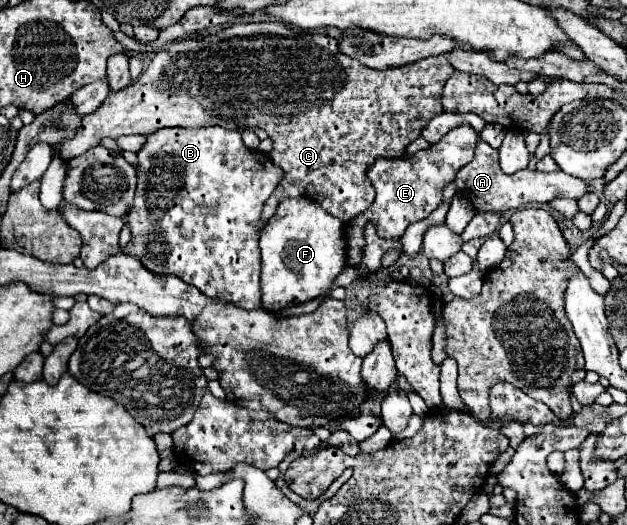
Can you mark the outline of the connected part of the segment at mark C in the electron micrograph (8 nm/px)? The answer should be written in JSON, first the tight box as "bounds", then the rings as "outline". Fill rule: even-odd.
{"bounds":[59,21,453,231],"outline":[[[271,21],[271,23],[239,23],[239,25],[231,25],[231,27],[225,27],[225,29],[219,29],[219,31],[203,31],[203,37],[201,39],[191,39],[189,35],[189,41],[191,41],[191,59],[189,63],[183,63],[183,65],[147,65],[147,69],[141,73],[139,79],[135,79],[131,85],[127,85],[125,89],[121,91],[113,91],[109,93],[109,97],[103,101],[103,105],[85,115],[83,117],[83,125],[81,129],[75,133],[73,139],[65,141],[59,145],[59,155],[63,159],[71,159],[71,157],[77,157],[81,153],[85,153],[89,147],[101,143],[101,137],[111,137],[111,139],[117,139],[121,135],[133,135],[133,133],[139,133],[139,135],[149,135],[161,127],[189,127],[189,129],[195,129],[195,127],[209,127],[209,125],[219,125],[223,129],[241,129],[241,127],[261,127],[263,131],[267,131],[267,135],[273,139],[273,151],[271,151],[271,161],[275,165],[279,165],[283,171],[285,171],[285,177],[283,181],[277,185],[277,189],[271,193],[271,197],[267,199],[267,203],[263,205],[263,211],[261,211],[261,217],[259,217],[259,223],[257,223],[257,229],[261,231],[267,221],[275,215],[275,209],[277,205],[287,199],[287,197],[307,197],[307,199],[313,199],[317,201],[327,213],[343,219],[343,223],[349,223],[351,219],[355,219],[359,213],[363,213],[375,199],[375,189],[373,185],[369,183],[367,179],[367,169],[373,165],[373,161],[377,157],[401,157],[405,153],[405,147],[415,141],[421,131],[427,127],[427,123],[443,113],[443,107],[441,107],[441,95],[443,95],[443,85],[445,81],[453,75],[453,65],[445,59],[445,53],[443,55],[435,55],[435,57],[429,57],[429,59],[421,59],[417,63],[407,63],[405,67],[391,67],[391,69],[385,69],[385,71],[377,71],[377,69],[371,69],[371,67],[365,67],[363,63],[357,63],[357,59],[349,59],[345,53],[341,53],[339,49],[339,43],[329,37],[329,35],[323,35],[323,33],[307,33],[307,31],[297,31],[297,29],[291,29],[283,23],[277,23],[277,21]],[[291,103],[319,103],[319,105],[313,105],[311,109],[303,111],[303,113],[295,113],[291,115]]]}

